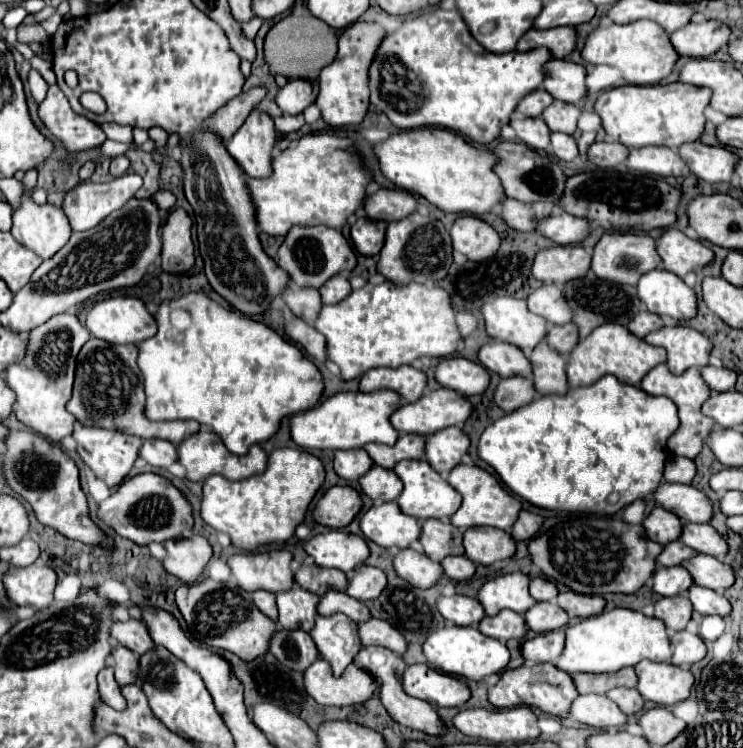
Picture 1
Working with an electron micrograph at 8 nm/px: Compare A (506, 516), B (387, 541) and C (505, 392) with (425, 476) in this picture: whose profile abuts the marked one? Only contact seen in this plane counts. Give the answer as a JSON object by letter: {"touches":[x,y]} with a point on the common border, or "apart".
{"A":{"touches":[459,496]},"B":{"touches":[406,513]},"C":"apart"}

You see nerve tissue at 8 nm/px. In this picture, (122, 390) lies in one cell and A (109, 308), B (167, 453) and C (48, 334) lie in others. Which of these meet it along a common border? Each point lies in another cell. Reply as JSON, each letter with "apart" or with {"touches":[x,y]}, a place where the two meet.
{"A":{"touches":[113,343]},"B":{"touches":[161,438]},"C":{"touches":[73,382]}}

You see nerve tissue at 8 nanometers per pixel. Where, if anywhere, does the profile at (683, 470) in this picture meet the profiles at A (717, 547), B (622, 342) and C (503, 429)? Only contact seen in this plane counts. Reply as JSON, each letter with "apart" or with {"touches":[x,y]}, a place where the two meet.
{"A":"apart","B":"apart","C":{"touches":[663,466]}}

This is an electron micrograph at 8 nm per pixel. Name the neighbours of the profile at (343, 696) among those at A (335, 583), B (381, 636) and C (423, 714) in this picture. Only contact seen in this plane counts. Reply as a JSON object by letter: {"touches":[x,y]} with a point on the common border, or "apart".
{"A":"apart","B":"apart","C":{"touches":[368,673]}}

